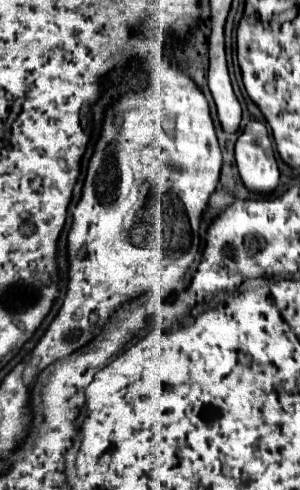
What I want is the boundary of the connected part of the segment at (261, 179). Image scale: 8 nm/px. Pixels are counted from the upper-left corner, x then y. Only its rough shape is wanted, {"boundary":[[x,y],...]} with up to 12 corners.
{"boundary":[[252,120],[236,140],[242,182],[256,192],[278,186],[268,130]]}

